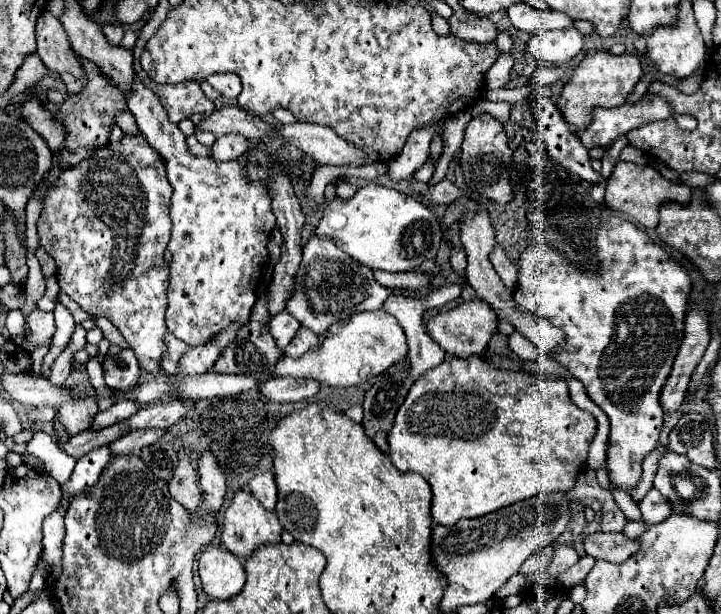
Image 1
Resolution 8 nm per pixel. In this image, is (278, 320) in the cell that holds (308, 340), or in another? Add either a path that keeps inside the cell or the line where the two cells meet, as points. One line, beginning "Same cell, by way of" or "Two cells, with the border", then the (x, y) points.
Two cells, with the border (283, 350), (295, 338), (295, 335), (299, 332), (299, 329), (302, 326)

